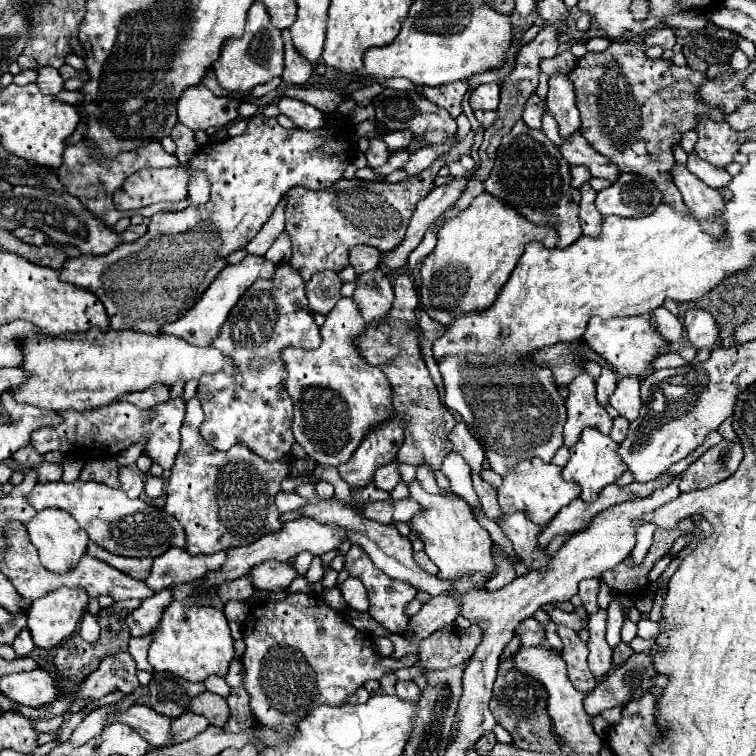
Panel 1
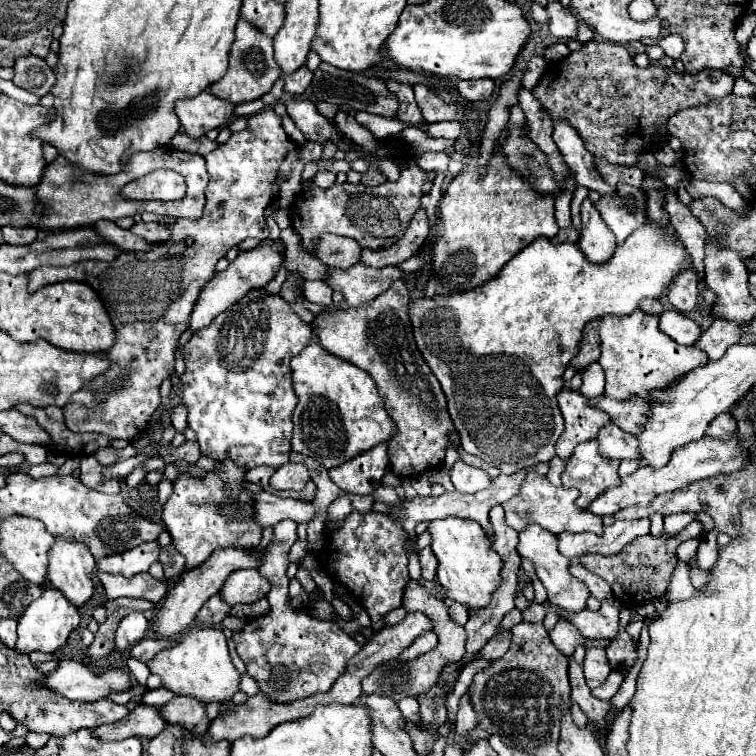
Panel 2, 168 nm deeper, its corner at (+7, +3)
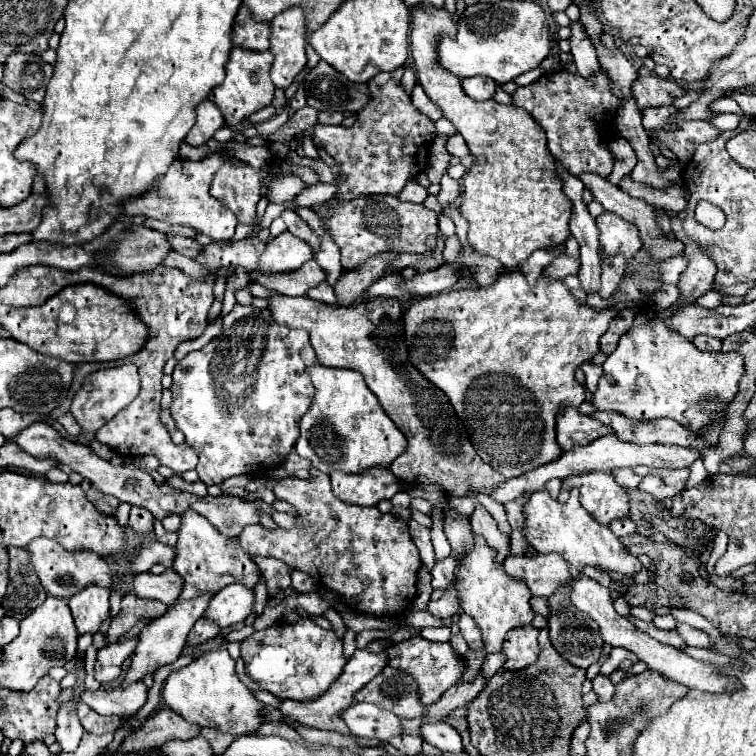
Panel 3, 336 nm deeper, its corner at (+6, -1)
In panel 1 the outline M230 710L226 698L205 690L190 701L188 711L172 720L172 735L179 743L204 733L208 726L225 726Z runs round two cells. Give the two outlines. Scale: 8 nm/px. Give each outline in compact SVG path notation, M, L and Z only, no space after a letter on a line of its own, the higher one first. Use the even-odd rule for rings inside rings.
M205 690L203 694L196 696L190 701L188 711L195 714L202 714L208 718L210 725L223 727L229 720L230 710L226 698Z
M186 711L180 717L173 718L171 725L172 735L175 740L181 743L204 733L208 726L210 726L208 718L205 718L202 714Z

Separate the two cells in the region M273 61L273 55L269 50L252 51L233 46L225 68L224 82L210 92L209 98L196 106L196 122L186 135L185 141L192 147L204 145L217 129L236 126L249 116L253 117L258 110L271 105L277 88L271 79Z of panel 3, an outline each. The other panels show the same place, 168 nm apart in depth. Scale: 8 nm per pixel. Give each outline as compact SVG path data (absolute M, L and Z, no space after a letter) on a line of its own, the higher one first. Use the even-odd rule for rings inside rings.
M233 46L225 68L225 79L210 92L209 100L214 102L224 116L225 126L236 126L242 120L266 106L271 105L276 91L271 79L273 55L269 50L252 51L244 47Z
M209 98L196 106L195 115L195 125L186 135L185 141L192 147L199 147L206 144L217 129L225 126L225 120L220 109Z

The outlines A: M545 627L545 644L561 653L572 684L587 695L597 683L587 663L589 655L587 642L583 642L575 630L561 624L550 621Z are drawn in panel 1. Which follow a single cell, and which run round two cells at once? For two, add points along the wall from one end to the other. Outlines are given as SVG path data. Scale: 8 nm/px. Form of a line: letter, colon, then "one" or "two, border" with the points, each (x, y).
A: two, border (556, 624), (556, 632), (563, 645), (560, 652)

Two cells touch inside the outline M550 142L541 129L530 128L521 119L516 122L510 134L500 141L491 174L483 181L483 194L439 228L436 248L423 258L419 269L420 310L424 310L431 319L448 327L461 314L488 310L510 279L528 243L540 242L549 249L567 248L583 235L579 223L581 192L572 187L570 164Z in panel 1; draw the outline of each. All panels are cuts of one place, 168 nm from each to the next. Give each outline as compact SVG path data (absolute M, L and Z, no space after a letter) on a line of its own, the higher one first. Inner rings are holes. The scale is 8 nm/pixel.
M521 119L500 141L491 174L484 179L485 192L511 206L535 226L550 225L558 233L557 248L567 248L583 235L579 223L581 192L572 187L568 162L542 130L530 128Z
M485 191L439 229L436 248L423 258L419 269L419 305L431 319L446 327L461 314L483 312L493 306L528 243L540 242L551 249L558 240L553 227L535 226Z

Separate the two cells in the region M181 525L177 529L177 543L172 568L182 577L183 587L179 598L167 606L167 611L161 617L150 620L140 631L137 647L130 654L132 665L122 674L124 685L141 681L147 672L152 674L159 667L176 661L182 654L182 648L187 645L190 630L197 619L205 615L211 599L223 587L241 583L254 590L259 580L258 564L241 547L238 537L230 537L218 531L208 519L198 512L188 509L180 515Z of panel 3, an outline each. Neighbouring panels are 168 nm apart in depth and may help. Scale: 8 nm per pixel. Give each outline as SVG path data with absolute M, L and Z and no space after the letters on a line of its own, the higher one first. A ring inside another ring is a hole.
M188 509L180 515L181 525L177 529L177 543L172 568L182 577L181 599L193 599L203 592L218 593L223 587L241 583L254 590L259 580L258 564L241 547L238 537L230 537L218 531L208 519L198 512Z
M203 592L202 595L197 595L193 599L178 598L170 606L167 606L164 615L147 622L147 625L140 631L137 647L130 654L129 659L132 661L132 665L122 674L121 683L127 685L141 681L147 672L153 674L159 667L176 661L182 654L182 648L187 645L190 630L196 624L197 619L201 619L205 615L206 608L209 607L214 595L213 592Z

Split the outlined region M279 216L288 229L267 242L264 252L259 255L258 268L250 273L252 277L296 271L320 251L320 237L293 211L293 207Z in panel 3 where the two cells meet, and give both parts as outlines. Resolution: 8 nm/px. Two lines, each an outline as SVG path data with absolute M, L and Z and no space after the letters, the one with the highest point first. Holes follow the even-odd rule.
M293 207L282 211L279 216L284 219L288 226L288 232L298 237L302 242L309 244L314 257L318 255L321 245L320 237L298 216L297 212L293 211Z
M288 230L277 235L274 240L270 239L264 249L264 252L259 255L259 266L252 270L250 275L252 277L261 277L261 275L285 274L286 272L296 271L302 267L304 263L314 258L309 244L302 242L302 240L289 233Z

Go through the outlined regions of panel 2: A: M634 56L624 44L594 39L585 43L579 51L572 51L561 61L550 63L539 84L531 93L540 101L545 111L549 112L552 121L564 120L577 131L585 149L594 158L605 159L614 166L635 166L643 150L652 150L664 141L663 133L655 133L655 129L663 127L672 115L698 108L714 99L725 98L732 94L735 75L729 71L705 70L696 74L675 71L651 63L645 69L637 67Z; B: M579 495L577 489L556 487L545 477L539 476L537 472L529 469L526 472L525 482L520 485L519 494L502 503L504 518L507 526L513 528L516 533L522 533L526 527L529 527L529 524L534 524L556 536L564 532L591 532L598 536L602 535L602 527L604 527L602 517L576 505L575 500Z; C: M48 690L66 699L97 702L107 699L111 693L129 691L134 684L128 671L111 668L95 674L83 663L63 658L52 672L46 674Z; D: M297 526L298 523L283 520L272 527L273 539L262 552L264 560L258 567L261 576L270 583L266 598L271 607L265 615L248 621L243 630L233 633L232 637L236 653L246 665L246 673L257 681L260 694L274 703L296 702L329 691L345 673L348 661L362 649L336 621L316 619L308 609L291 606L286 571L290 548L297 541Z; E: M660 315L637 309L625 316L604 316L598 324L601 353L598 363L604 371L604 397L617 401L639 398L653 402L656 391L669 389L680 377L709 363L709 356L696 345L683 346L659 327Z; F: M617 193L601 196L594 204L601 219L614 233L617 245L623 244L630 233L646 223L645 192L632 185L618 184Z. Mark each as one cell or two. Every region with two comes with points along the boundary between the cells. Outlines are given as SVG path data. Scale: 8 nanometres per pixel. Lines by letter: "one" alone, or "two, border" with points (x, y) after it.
A: one
B: one
C: one
D: one
E: one
F: one

